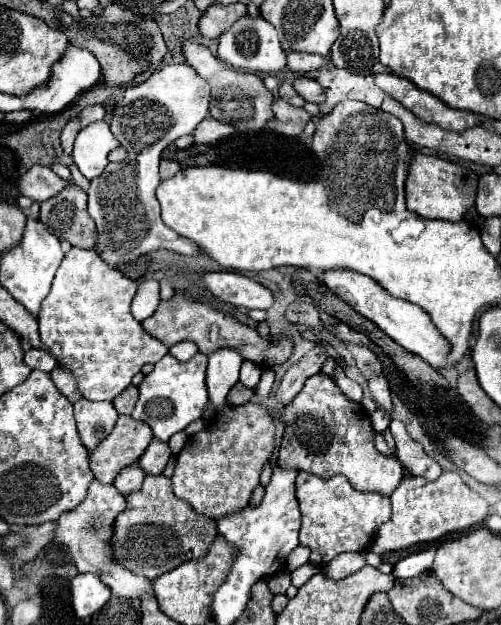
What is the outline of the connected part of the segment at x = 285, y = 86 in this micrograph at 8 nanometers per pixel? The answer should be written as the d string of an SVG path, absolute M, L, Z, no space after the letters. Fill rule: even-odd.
M281 83L277 95L279 95L281 99L285 99L287 103L291 103L293 107L303 107L303 103L305 103L305 99L299 97L299 93L293 89L291 83Z

